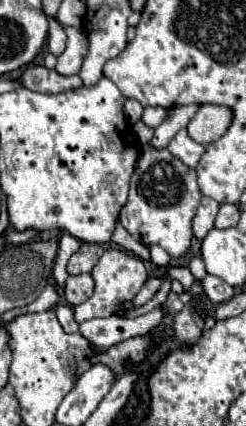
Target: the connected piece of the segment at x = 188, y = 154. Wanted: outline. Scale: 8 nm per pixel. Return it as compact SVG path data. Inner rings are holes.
M179 130L179 132L173 136L173 140L169 142L167 148L169 148L169 152L171 152L173 156L177 156L179 160L183 160L183 162L185 162L187 166L191 166L191 168L197 166L201 154L205 152L205 146L193 142L193 140L189 138L187 130Z

